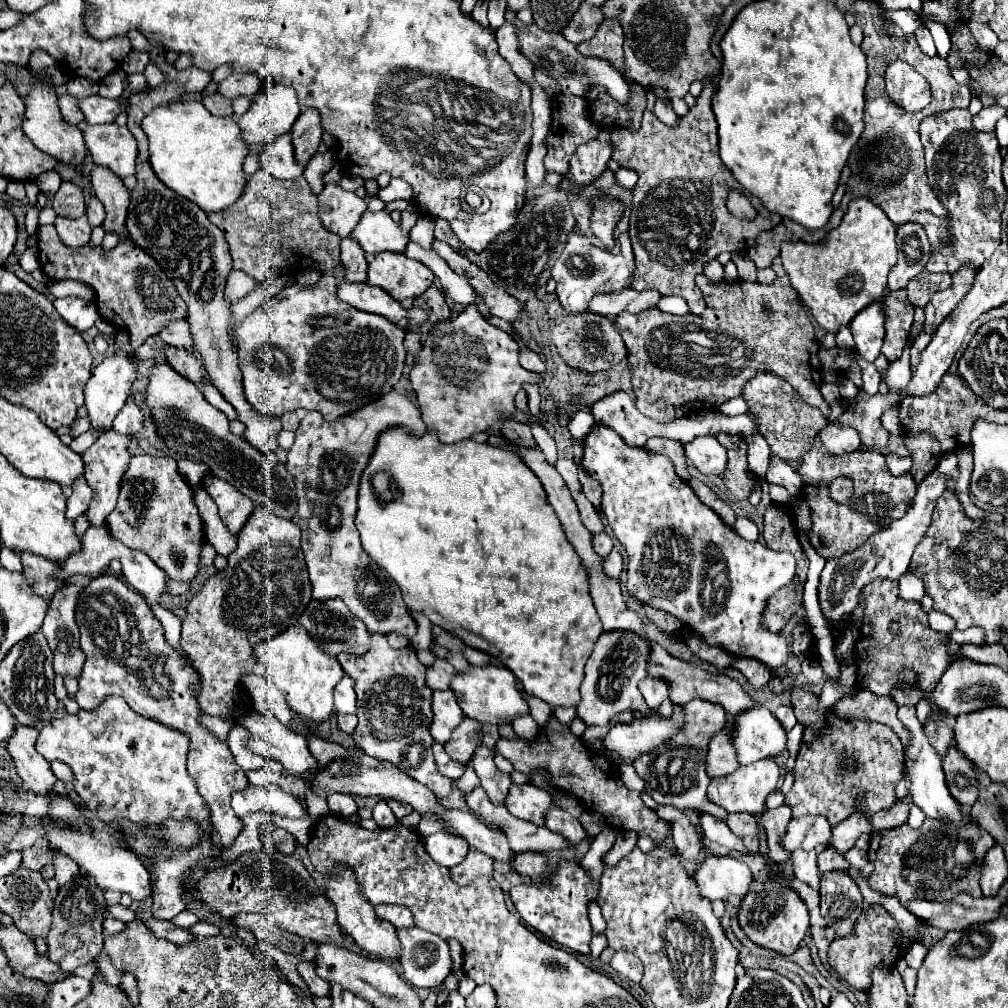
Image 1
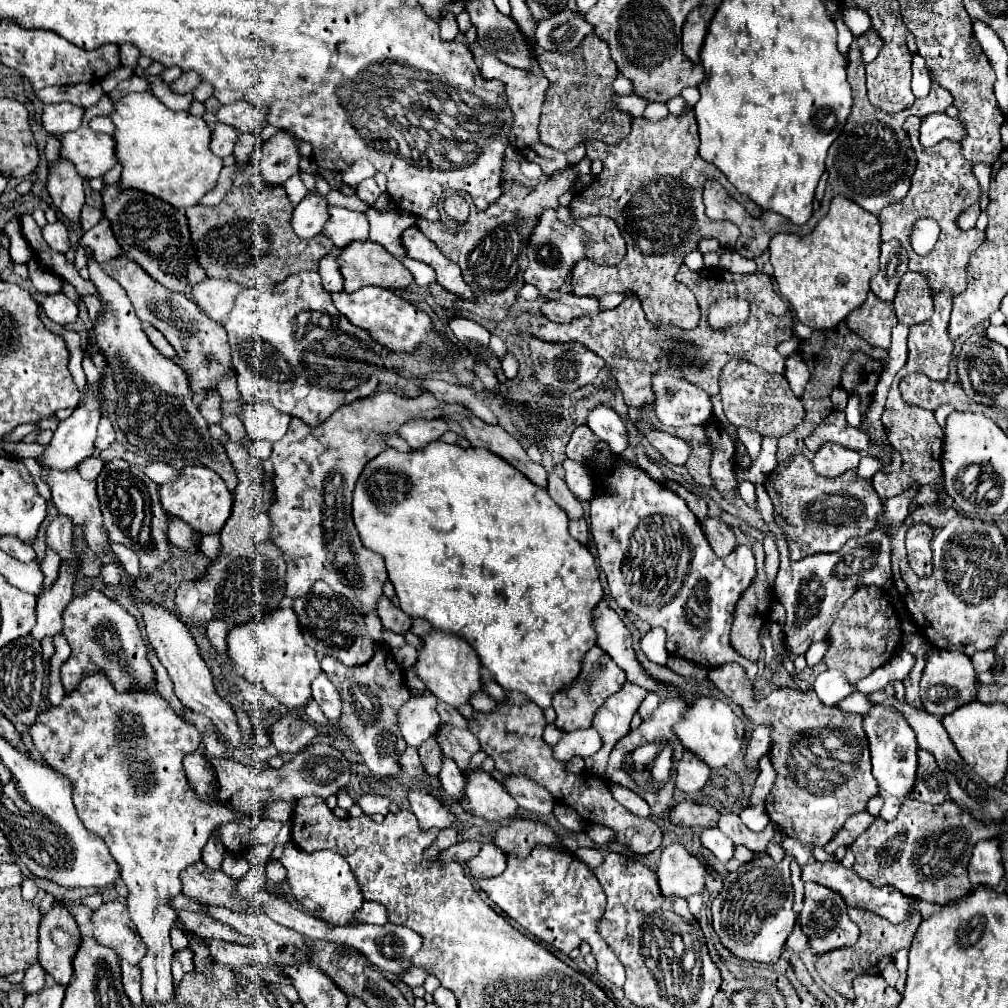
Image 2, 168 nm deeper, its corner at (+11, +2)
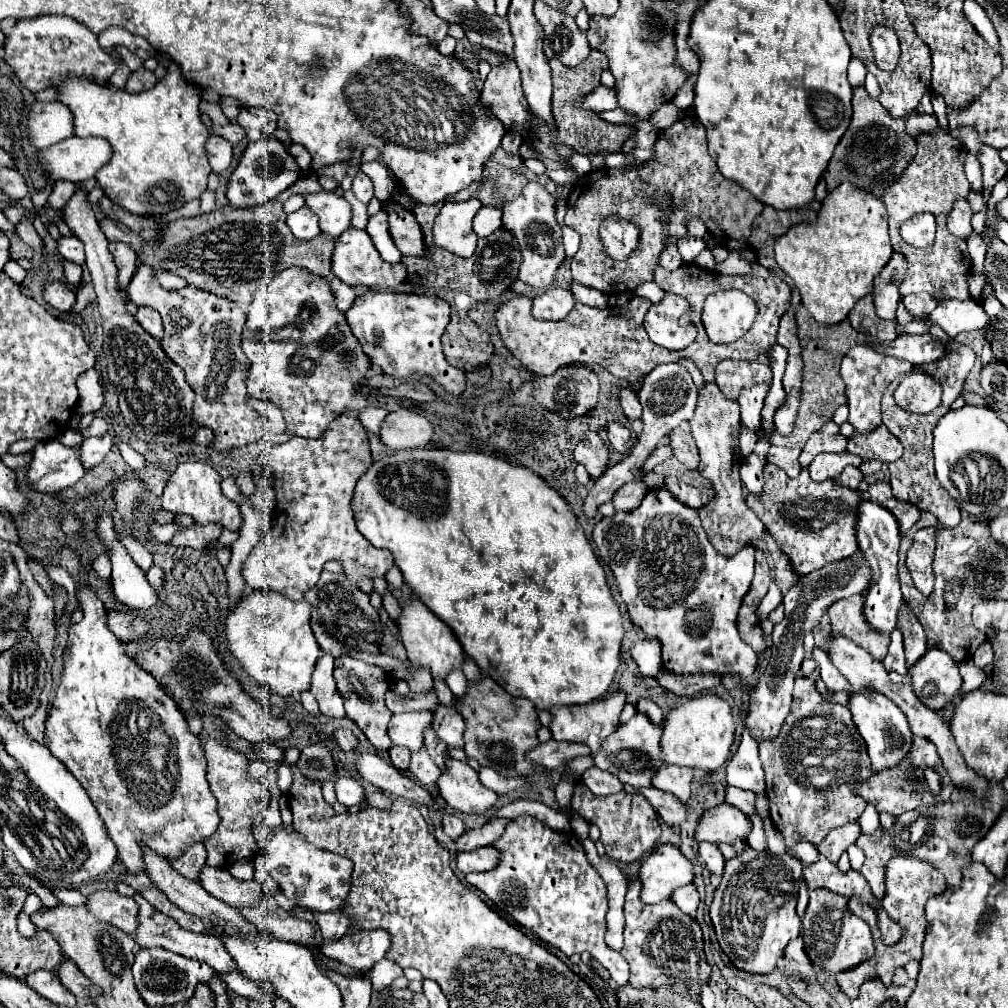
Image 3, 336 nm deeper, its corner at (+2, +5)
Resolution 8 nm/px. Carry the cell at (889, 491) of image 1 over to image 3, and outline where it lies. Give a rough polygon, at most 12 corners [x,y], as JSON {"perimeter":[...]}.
{"perimeter":[[765,467],[747,507],[803,575],[857,551],[859,489]]}

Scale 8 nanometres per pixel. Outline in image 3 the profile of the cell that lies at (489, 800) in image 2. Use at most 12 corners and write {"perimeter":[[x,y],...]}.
{"perimeter":[[449,759],[437,787],[447,805],[487,813],[499,801],[465,761]]}

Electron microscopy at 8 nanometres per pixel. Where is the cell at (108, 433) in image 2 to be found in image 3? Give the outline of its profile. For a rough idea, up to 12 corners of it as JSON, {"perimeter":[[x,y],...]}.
{"perimeter":[[111,431],[87,439],[81,447],[83,467],[99,465],[115,437]]}

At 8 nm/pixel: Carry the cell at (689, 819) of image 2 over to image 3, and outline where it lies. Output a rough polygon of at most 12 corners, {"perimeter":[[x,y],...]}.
{"perimeter":[[639,789],[657,815],[677,827],[689,807],[661,789]]}

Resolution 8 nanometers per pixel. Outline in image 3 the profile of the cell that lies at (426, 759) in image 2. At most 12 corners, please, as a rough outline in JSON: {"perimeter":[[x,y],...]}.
{"perimeter":[[425,749],[411,753],[409,773],[427,789],[441,769]]}

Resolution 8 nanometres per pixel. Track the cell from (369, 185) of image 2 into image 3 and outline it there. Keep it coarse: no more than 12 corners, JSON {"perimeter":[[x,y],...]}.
{"perimeter":[[361,171],[353,179],[353,193],[363,203],[373,199],[373,181]]}

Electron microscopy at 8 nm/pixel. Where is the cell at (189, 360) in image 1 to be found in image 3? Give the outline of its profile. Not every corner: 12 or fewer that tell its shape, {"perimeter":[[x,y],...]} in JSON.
{"perimeter":[[151,307],[137,309],[137,321],[155,339],[161,339],[161,315]]}

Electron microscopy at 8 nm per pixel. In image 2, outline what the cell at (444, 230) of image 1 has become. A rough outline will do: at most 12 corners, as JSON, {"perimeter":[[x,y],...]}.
{"perimeter":[[578,174],[504,190],[446,238],[416,226],[456,262],[474,300],[432,292],[444,310],[504,320],[524,286],[528,238]]}

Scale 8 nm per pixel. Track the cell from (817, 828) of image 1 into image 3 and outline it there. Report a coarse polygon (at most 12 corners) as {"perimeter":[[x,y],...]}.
{"perimeter":[[739,807],[705,811],[697,841],[731,843],[743,851],[751,829]]}

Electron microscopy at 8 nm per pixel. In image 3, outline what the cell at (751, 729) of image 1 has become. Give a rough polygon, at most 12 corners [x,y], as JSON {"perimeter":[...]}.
{"perimeter":[[701,695],[665,717],[661,759],[717,771],[735,719],[725,699]]}

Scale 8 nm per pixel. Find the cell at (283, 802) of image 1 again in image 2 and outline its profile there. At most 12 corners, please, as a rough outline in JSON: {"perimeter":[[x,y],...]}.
{"perimeter":[[272,802],[268,818],[276,822],[290,822],[292,804]]}

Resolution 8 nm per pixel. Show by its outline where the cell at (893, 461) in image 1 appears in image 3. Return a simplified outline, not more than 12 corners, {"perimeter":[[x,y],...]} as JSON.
{"perimeter":[[859,467],[843,469],[839,483],[857,489],[863,479]]}

